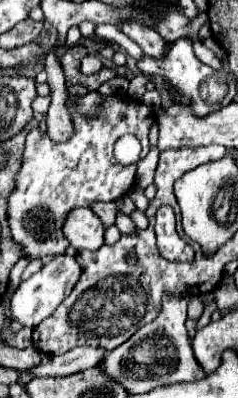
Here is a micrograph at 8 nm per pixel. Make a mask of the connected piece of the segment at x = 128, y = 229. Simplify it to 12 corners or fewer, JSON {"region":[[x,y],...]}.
{"region":[[117,215],[117,229],[125,235],[137,231],[129,215]]}

